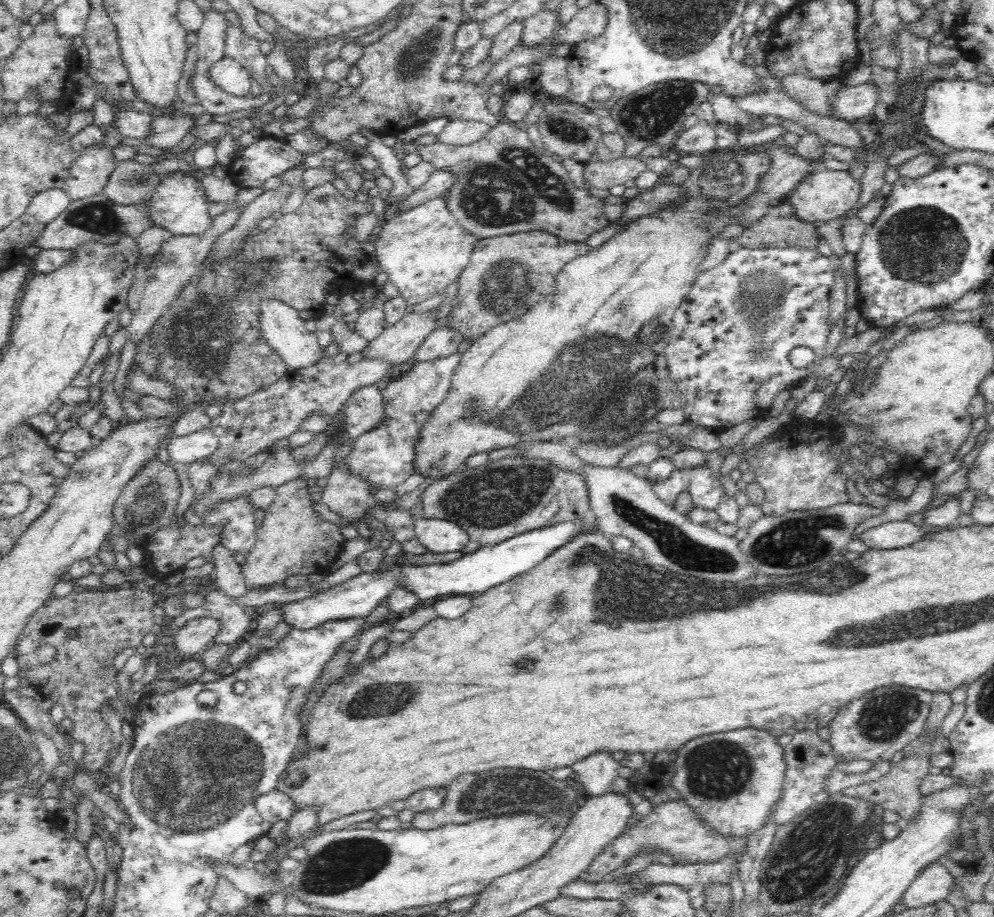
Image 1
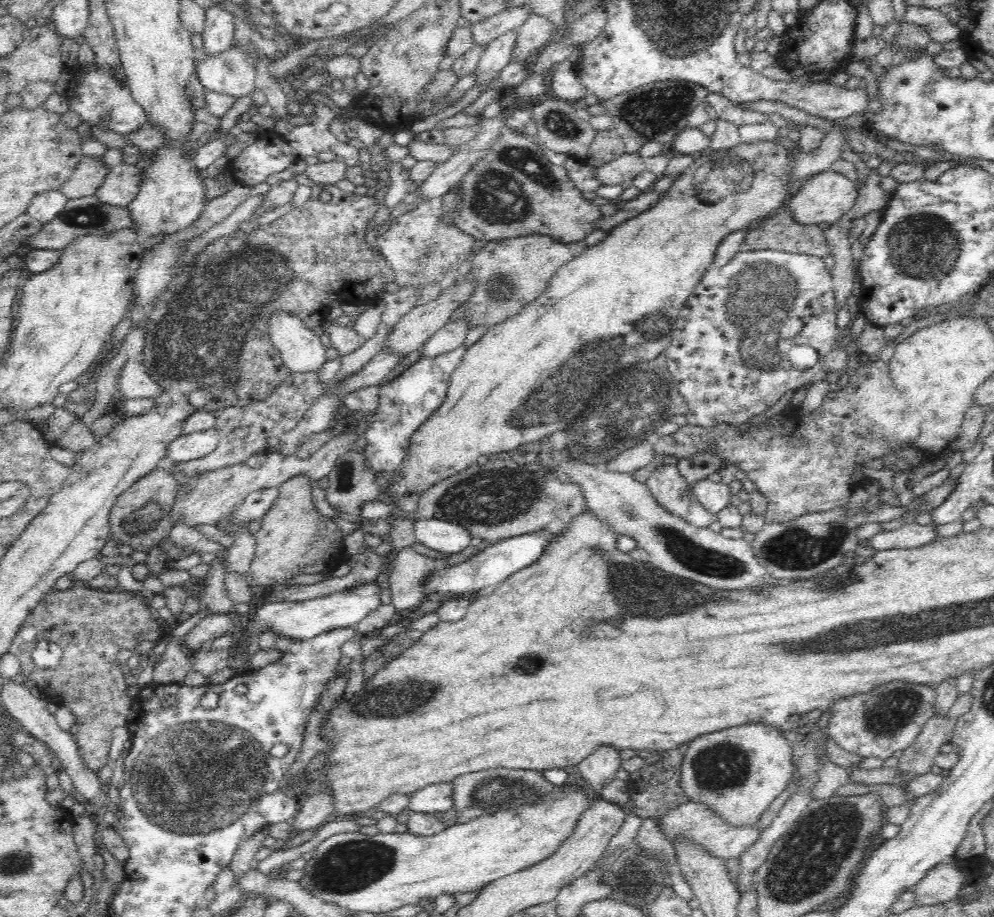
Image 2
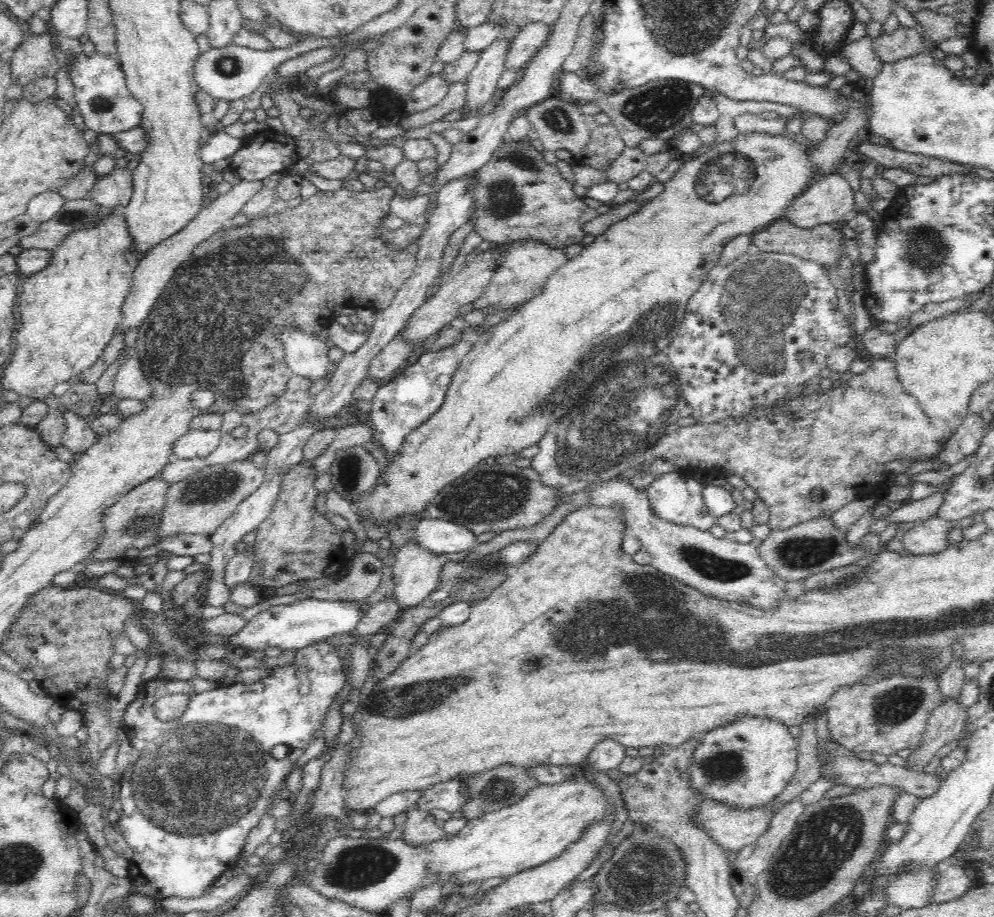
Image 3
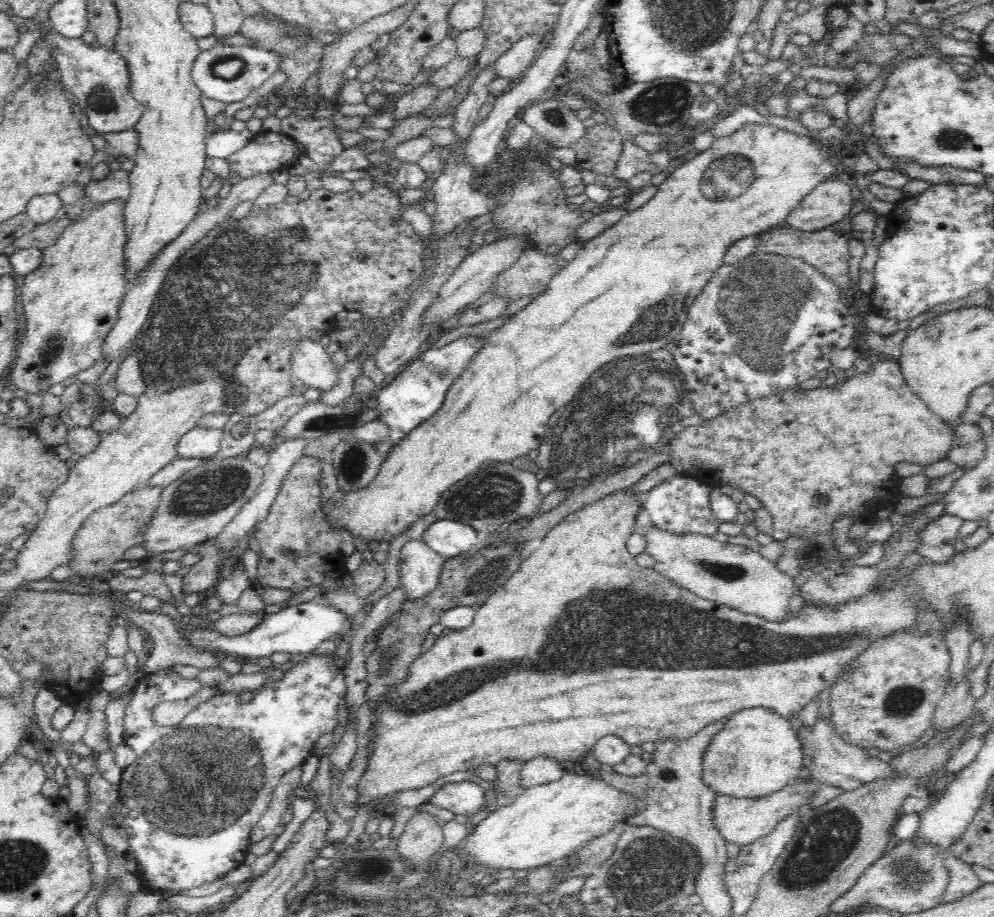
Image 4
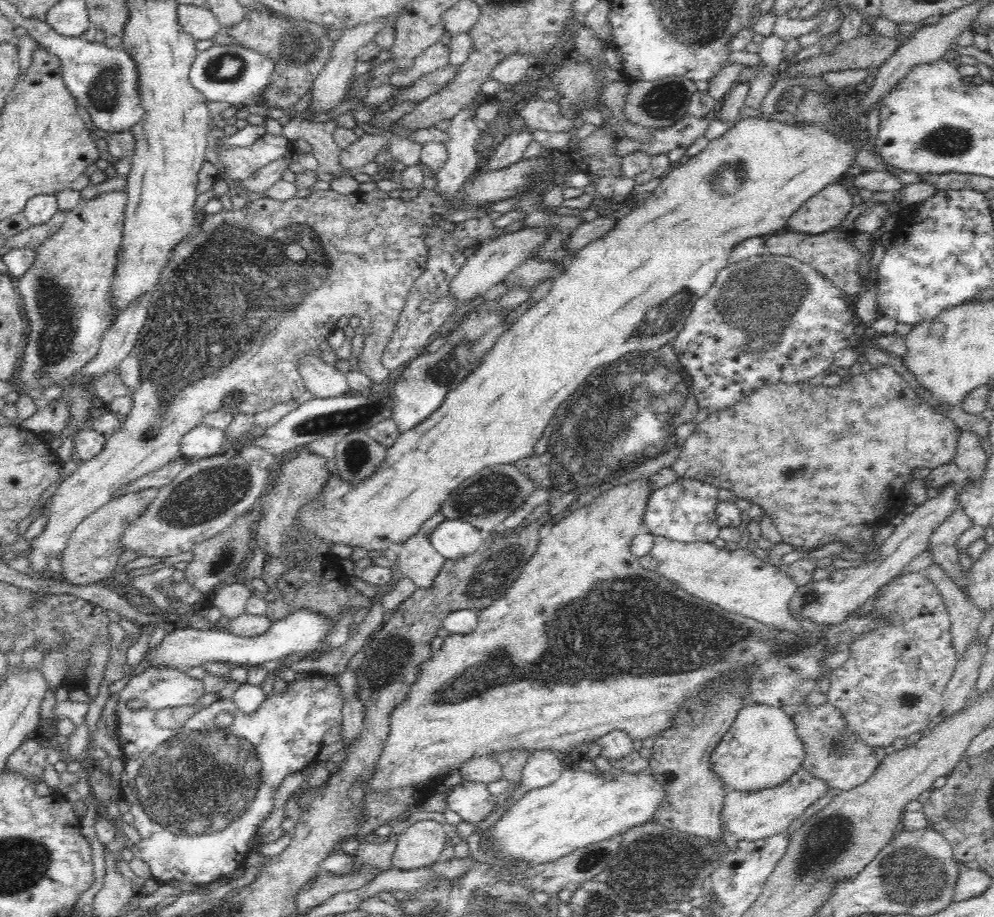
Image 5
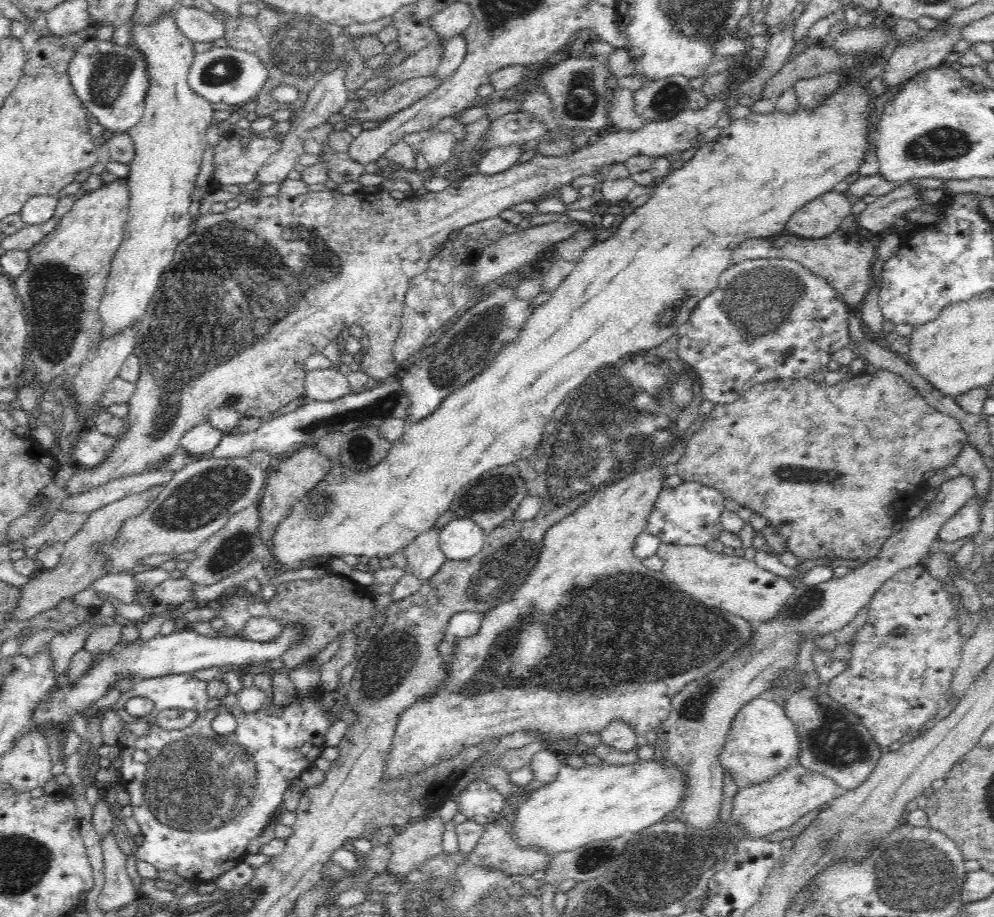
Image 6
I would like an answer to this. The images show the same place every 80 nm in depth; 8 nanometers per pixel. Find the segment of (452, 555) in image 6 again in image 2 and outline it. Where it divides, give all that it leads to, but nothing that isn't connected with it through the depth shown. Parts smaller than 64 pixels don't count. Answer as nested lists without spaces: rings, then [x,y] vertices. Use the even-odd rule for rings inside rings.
[[[439,518],[415,521],[415,540],[432,550],[452,554],[470,547],[471,534],[463,526]]]

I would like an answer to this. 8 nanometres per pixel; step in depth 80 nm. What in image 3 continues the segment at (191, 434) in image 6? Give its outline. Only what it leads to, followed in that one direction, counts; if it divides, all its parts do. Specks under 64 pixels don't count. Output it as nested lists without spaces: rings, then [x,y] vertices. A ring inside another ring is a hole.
[[[188,430],[174,442],[174,459],[202,459],[214,453],[221,442],[221,432],[216,430]]]

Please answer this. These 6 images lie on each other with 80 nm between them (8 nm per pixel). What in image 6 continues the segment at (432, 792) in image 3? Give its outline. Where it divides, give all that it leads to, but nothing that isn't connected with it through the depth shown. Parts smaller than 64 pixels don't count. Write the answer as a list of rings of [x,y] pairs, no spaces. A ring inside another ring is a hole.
[[[478,780],[466,785],[458,794],[458,809],[467,821],[472,820],[487,826],[500,817],[504,802],[500,792],[490,784]]]

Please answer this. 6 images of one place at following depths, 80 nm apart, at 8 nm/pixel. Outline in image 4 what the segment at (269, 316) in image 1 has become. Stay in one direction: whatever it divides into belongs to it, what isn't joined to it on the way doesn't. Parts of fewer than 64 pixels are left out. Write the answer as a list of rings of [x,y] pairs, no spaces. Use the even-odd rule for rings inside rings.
[[[310,338],[300,340],[292,352],[292,373],[306,388],[326,392],[338,386],[338,371],[334,367],[327,348]]]

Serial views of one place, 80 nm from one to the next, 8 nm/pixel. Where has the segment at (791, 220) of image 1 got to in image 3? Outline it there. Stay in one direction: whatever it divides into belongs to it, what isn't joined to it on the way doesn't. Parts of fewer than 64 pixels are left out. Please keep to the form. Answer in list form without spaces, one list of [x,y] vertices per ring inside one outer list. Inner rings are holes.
[[[785,216],[773,220],[762,230],[753,232],[752,246],[754,250],[764,252],[779,252],[799,256],[803,259],[810,259],[820,265],[825,264],[833,266],[837,270],[837,262],[841,257],[844,249],[844,239],[839,232],[840,224],[818,224],[812,228],[800,228],[788,221]]]

